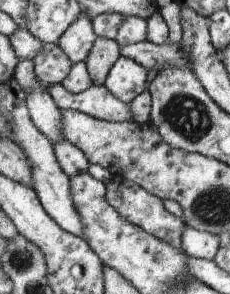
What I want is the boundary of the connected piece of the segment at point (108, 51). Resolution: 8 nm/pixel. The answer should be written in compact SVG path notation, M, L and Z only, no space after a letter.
M97 37L84 61L95 85L106 84L107 76L120 56L120 47L114 39Z

